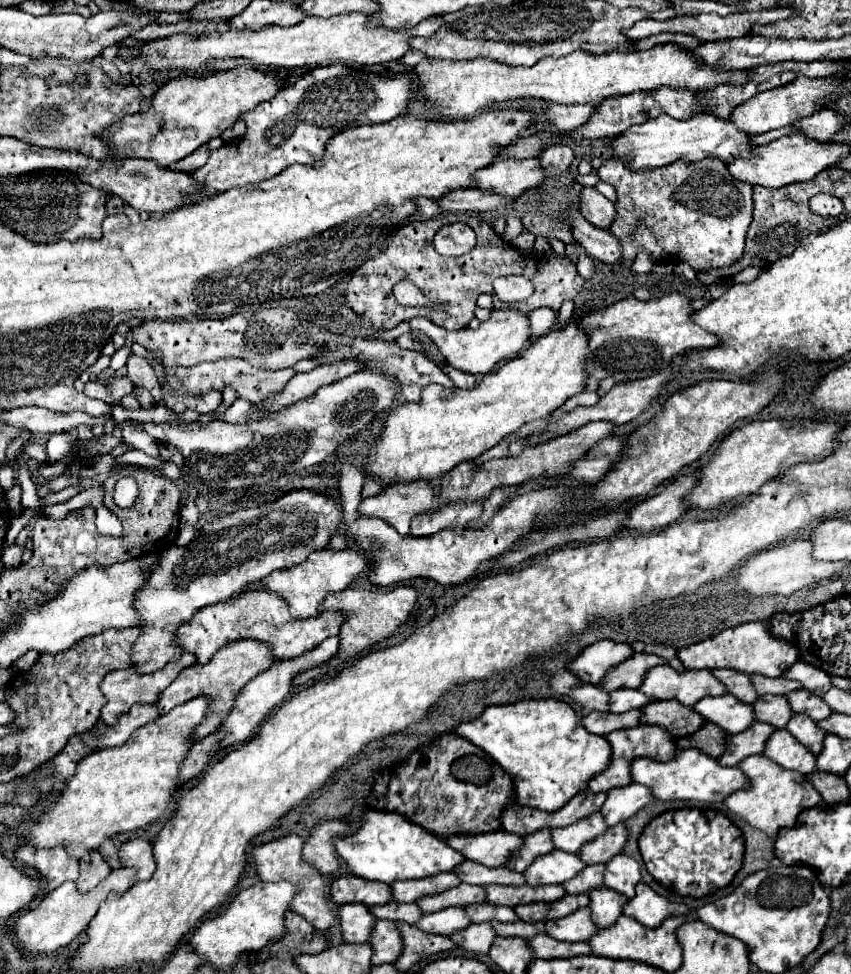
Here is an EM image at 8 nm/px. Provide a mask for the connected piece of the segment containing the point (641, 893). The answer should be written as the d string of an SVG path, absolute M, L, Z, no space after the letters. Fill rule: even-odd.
M638 883L636 897L630 899L624 907L624 915L634 917L646 927L658 927L664 919L688 913L690 909L684 903L672 903L666 897L658 895L646 883Z

